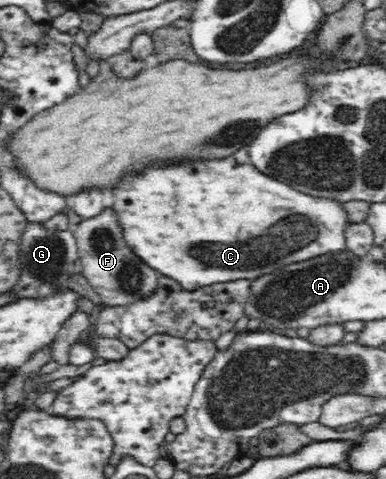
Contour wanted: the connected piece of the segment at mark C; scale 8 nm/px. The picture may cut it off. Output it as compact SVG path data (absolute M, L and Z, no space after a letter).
M226 157L226 159L210 159L210 161L196 161L196 163L184 163L184 165L172 165L172 167L148 167L146 171L138 173L138 175L128 175L122 179L122 183L114 189L114 209L120 217L120 225L124 229L124 239L128 241L130 249L144 261L148 263L152 269L160 271L162 275L168 275L175 282L180 283L186 290L196 290L204 285L213 285L218 283L227 283L240 279L254 280L262 275L270 274L271 272L290 265L290 263L298 263L298 261L306 261L319 257L320 255L332 255L332 253L342 253L347 250L346 246L346 231L348 226L352 225L348 212L336 201L322 198L320 196L306 195L300 191L294 191L292 187L270 179L268 175L260 173L258 168L254 169L250 163L236 163L234 157Z

